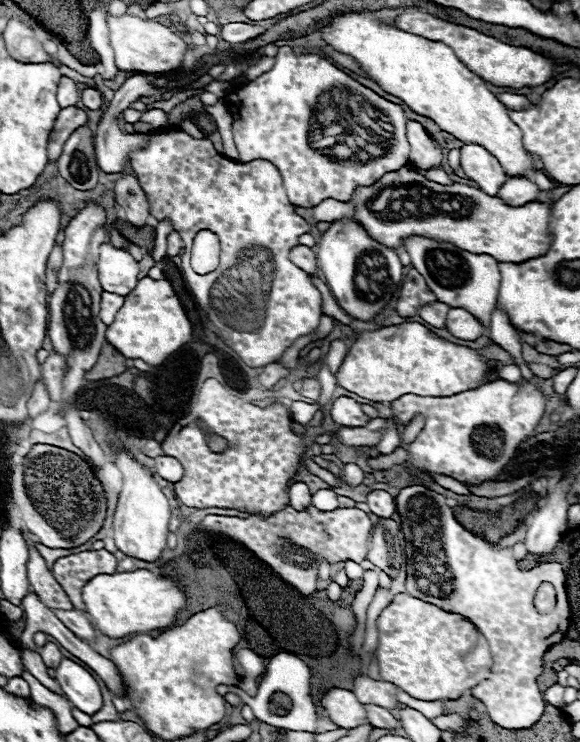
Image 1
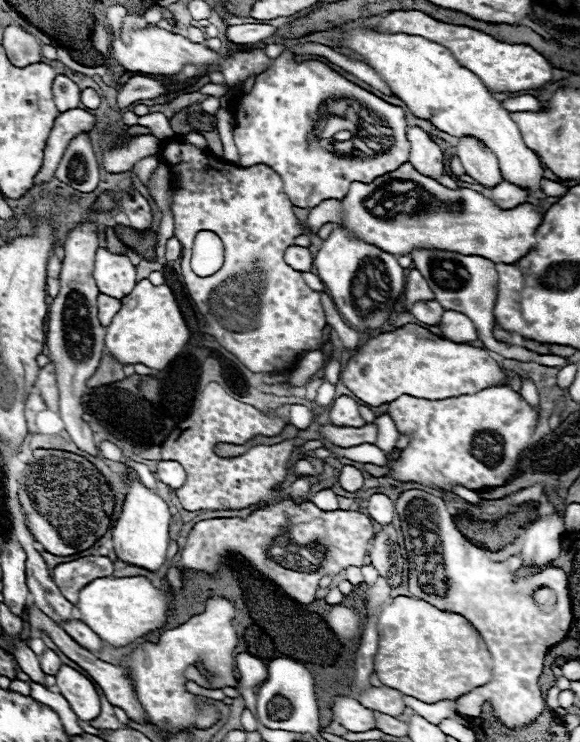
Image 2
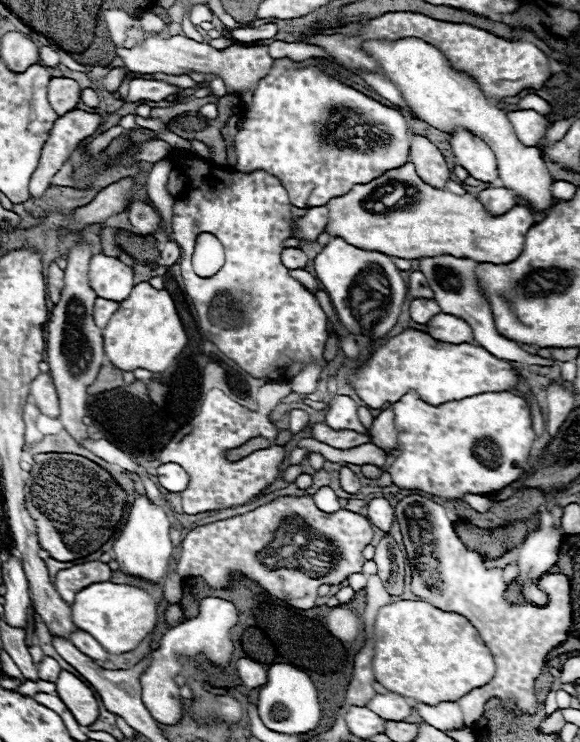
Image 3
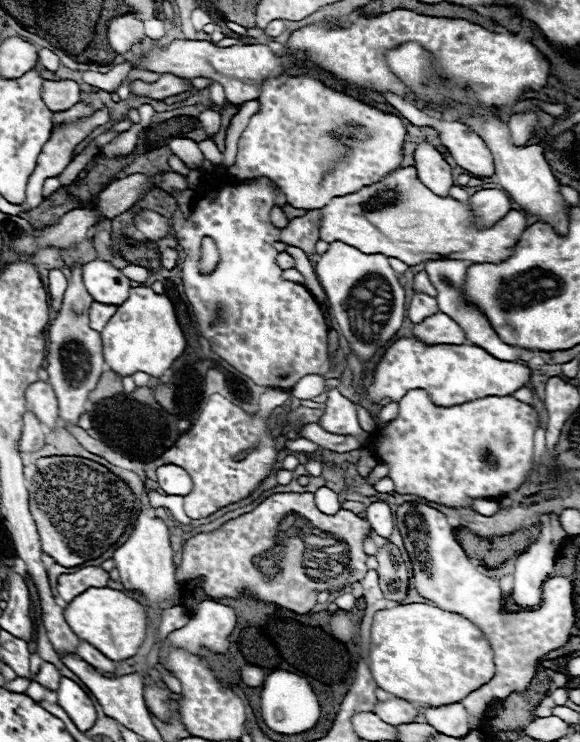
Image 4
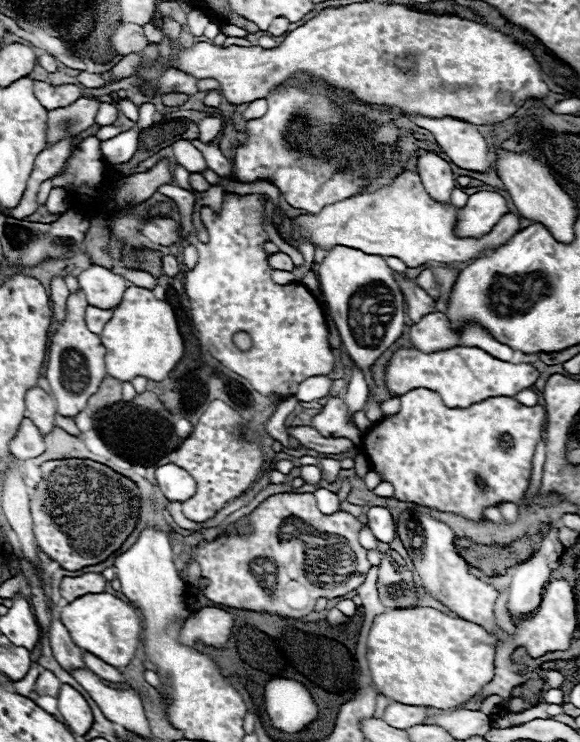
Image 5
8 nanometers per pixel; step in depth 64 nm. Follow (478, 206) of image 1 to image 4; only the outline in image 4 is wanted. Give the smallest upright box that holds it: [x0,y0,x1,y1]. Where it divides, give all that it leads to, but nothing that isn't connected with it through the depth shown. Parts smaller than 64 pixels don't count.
[320,166,528,266]

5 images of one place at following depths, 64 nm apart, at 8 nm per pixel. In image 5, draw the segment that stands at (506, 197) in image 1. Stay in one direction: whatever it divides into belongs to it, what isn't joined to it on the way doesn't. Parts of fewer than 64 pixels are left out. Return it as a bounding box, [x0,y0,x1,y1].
[458,192,508,236]

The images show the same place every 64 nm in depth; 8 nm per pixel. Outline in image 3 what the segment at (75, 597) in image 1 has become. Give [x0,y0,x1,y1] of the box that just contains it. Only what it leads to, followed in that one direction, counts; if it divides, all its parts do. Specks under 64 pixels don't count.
[54,562,112,604]

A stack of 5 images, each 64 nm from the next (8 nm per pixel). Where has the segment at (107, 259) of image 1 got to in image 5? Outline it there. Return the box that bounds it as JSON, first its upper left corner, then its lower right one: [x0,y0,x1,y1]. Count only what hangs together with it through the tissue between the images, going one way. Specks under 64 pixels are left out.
[78,264,126,308]

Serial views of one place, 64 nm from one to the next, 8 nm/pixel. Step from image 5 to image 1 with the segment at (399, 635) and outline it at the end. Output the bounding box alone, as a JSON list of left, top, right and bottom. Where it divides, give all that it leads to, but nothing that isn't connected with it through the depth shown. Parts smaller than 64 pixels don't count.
[378,594,492,700]

